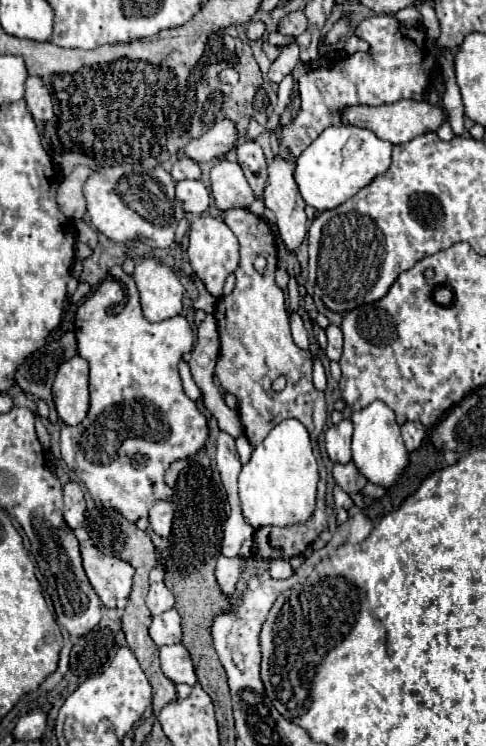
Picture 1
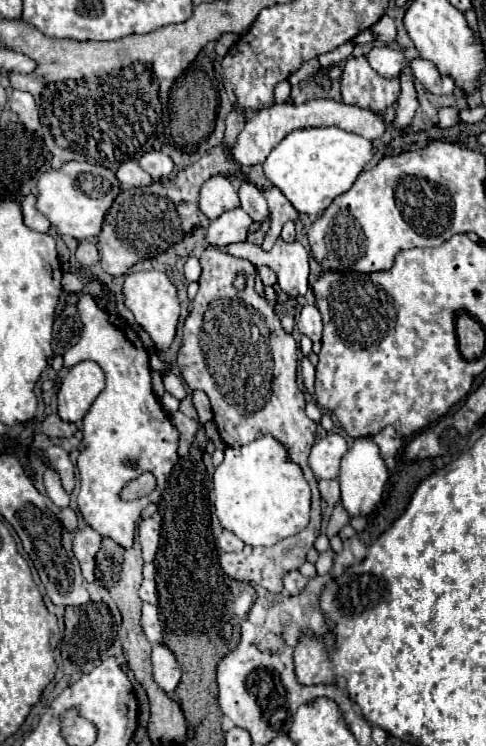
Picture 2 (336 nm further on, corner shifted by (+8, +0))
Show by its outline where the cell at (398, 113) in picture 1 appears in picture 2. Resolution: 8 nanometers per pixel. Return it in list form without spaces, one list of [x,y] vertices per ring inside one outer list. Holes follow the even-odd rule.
[[[313,99],[313,101],[301,103],[301,105],[275,103],[271,107],[257,111],[251,119],[247,119],[243,131],[239,133],[235,147],[231,149],[231,155],[235,161],[239,161],[245,167],[257,165],[257,163],[263,163],[265,157],[269,155],[269,151],[291,131],[307,129],[307,127],[327,127],[327,125],[347,129],[349,133],[359,133],[361,137],[367,137],[367,139],[377,139],[385,133],[385,123],[381,121],[381,117],[377,117],[377,113],[373,113],[369,109],[337,103],[333,99]]]

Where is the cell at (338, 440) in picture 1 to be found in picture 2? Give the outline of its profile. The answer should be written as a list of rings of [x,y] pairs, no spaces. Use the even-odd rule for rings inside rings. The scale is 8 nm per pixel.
[[[333,433],[319,439],[309,455],[309,467],[317,479],[335,479],[339,475],[341,457],[347,453],[347,443],[341,435]]]

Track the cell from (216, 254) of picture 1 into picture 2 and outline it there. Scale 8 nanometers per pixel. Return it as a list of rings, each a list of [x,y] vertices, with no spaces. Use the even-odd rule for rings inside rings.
[[[241,207],[229,209],[227,213],[217,217],[215,221],[211,221],[211,225],[207,229],[207,243],[215,245],[215,247],[225,247],[229,243],[245,241],[247,229],[251,223],[253,223],[251,217]]]

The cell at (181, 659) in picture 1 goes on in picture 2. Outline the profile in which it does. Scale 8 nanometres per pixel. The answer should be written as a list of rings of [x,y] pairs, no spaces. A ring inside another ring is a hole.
[[[155,645],[153,653],[151,653],[151,661],[153,661],[155,683],[167,695],[171,695],[177,689],[179,679],[181,679],[181,669],[179,669],[179,663],[177,663],[175,655],[165,645]]]

